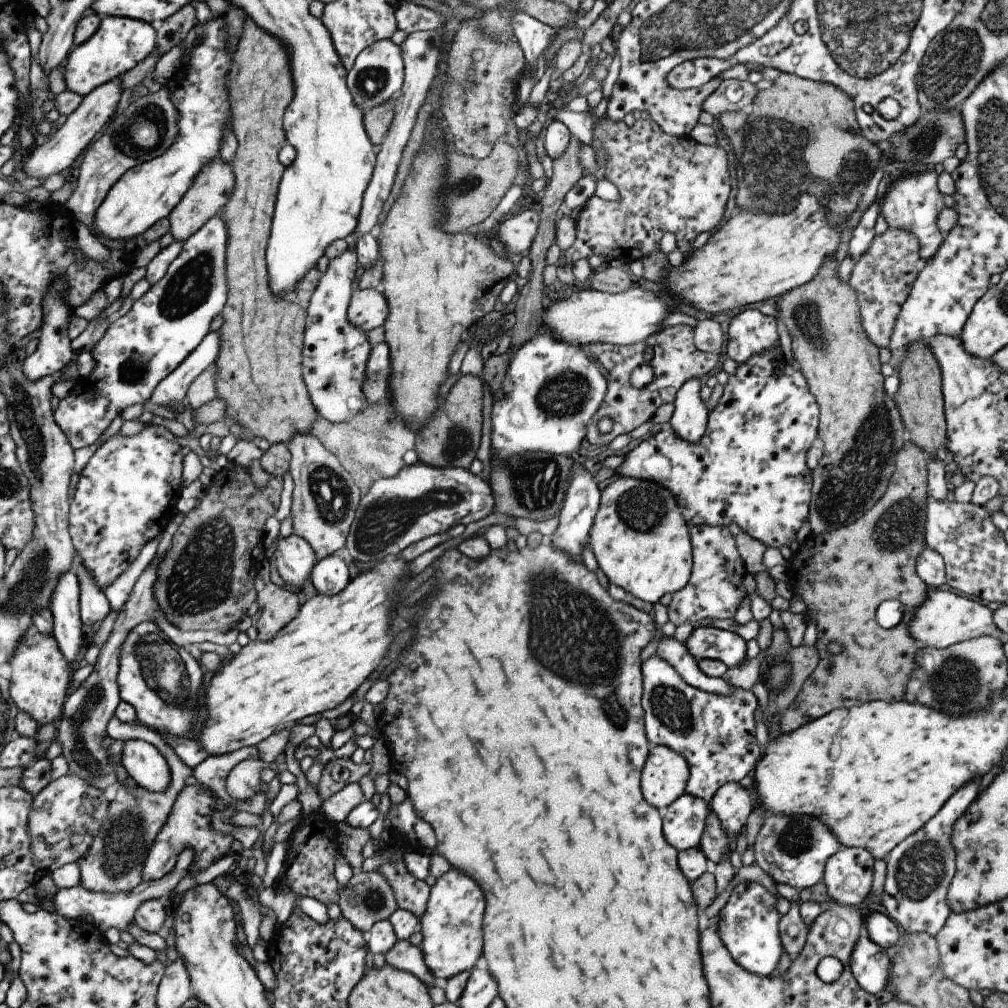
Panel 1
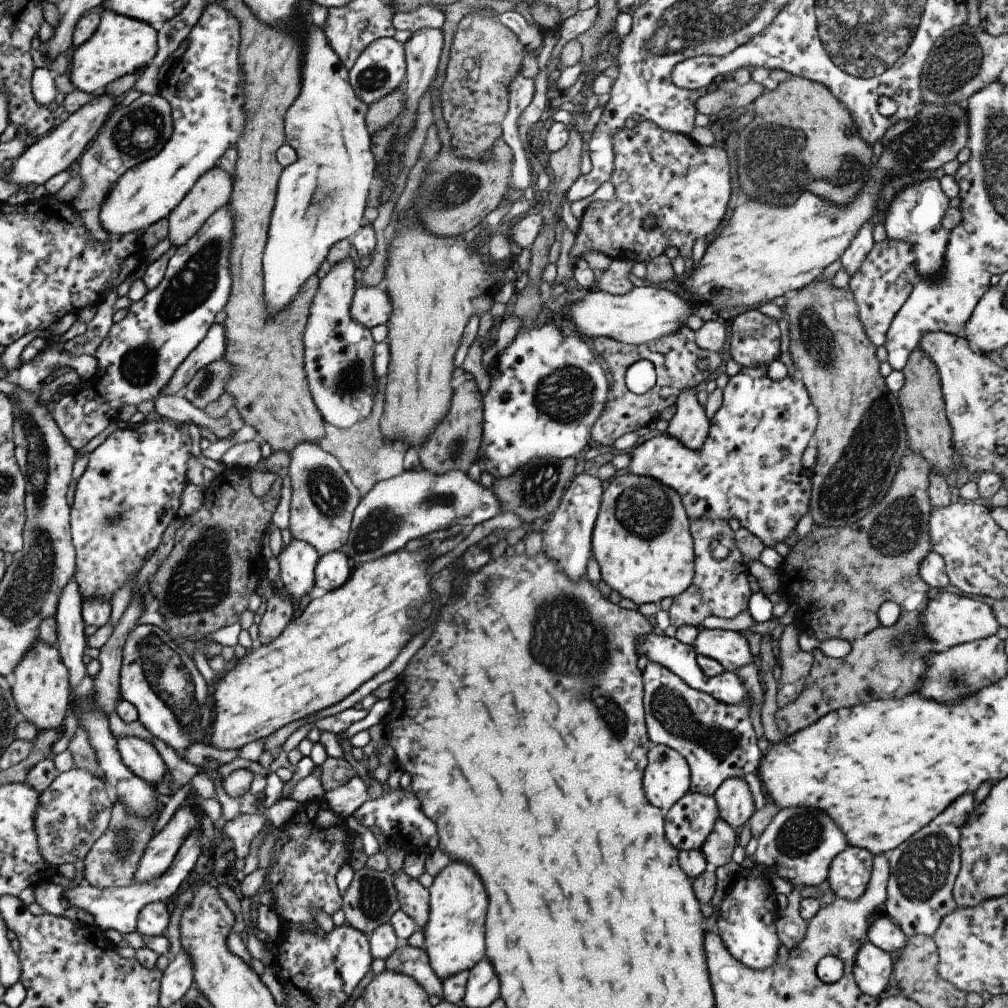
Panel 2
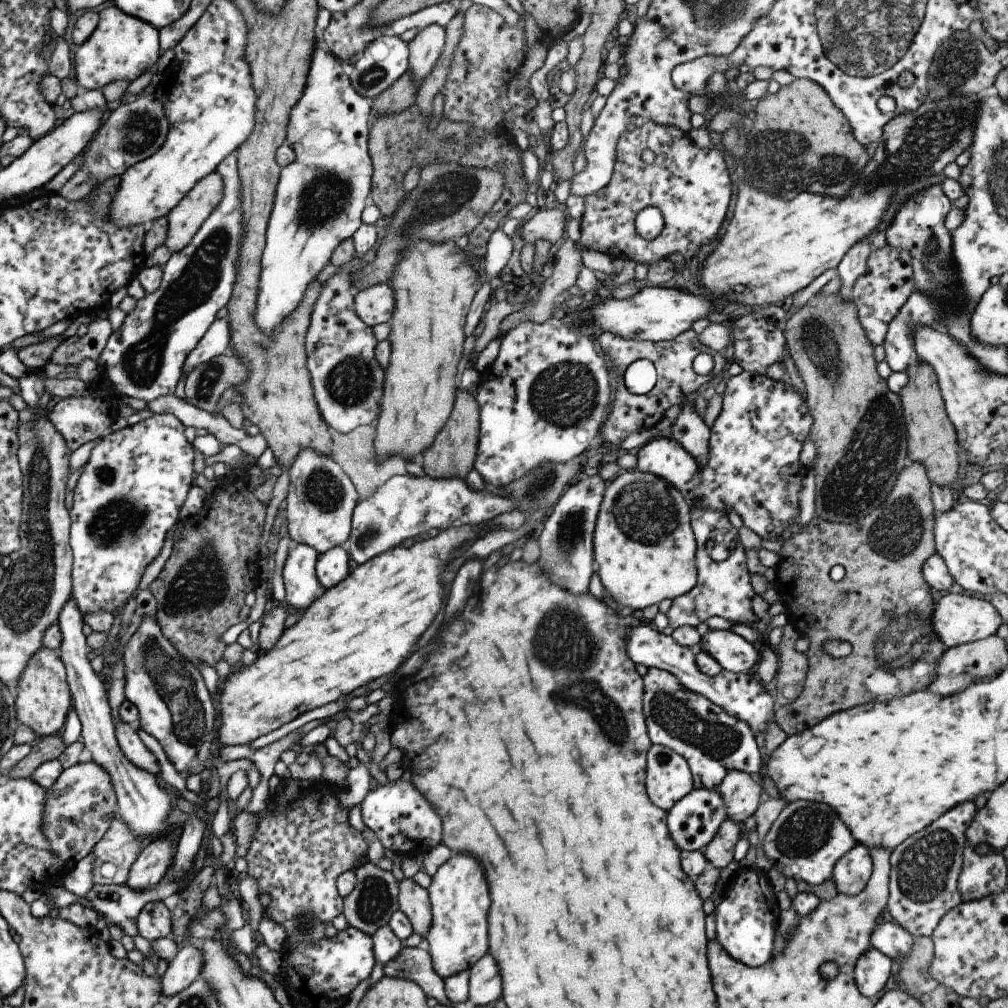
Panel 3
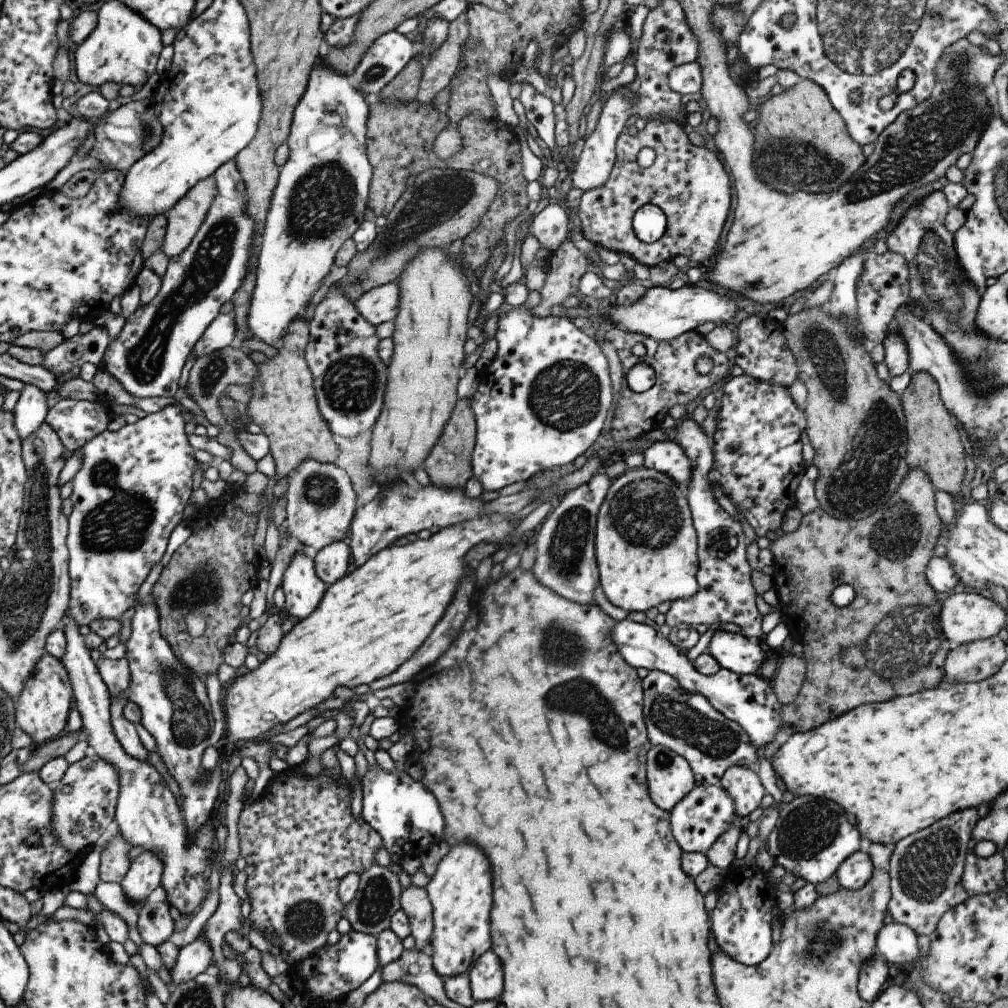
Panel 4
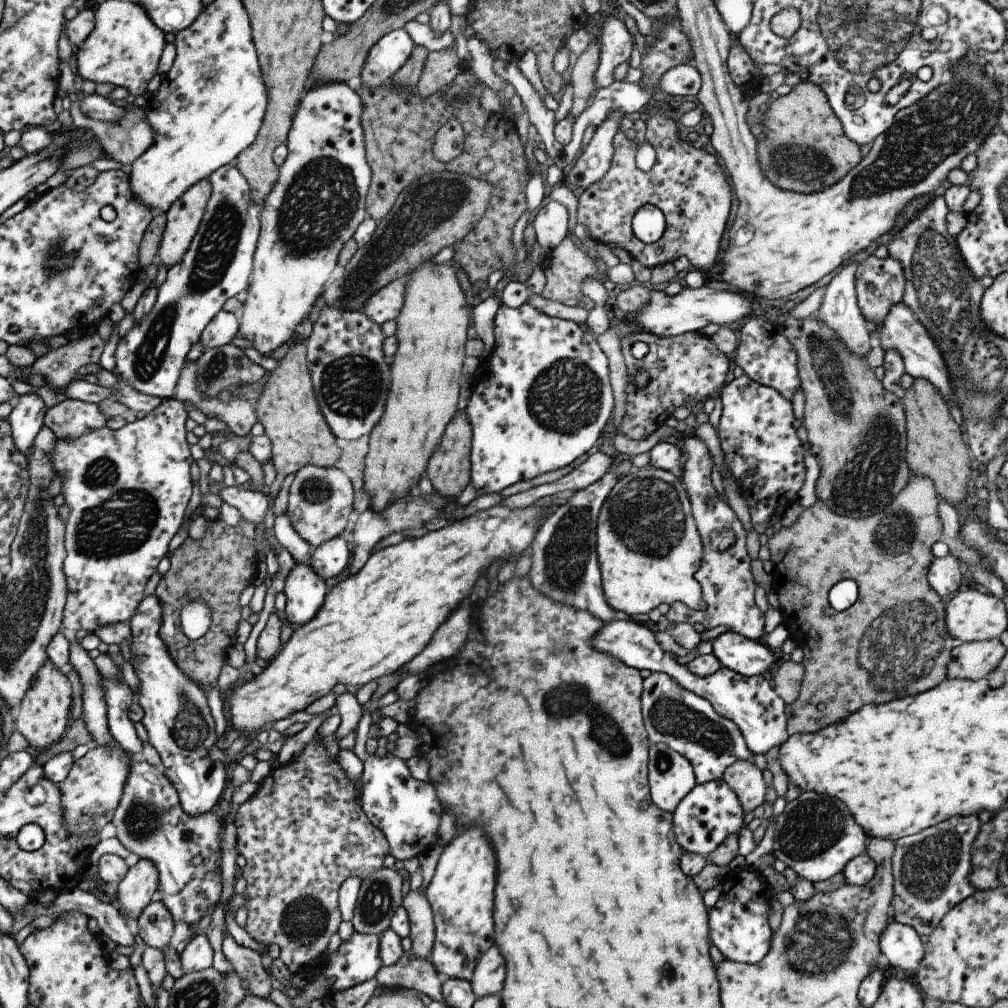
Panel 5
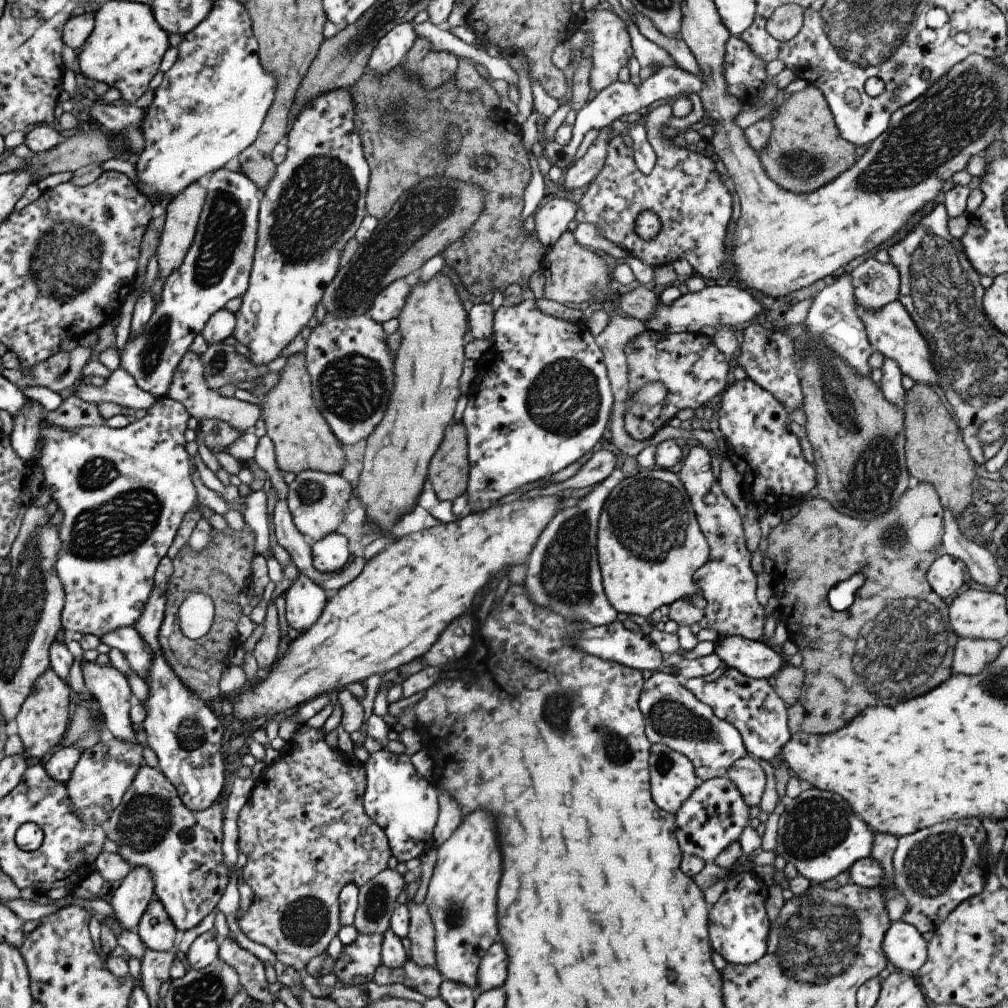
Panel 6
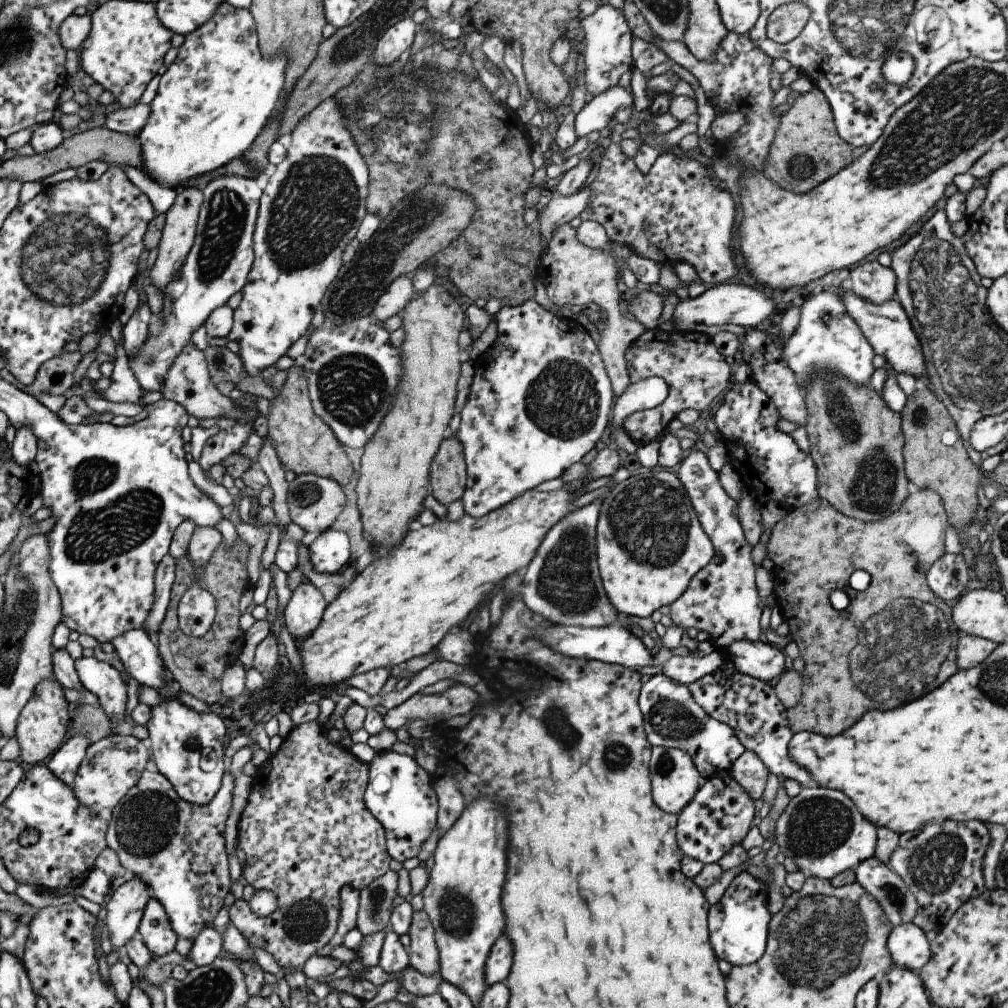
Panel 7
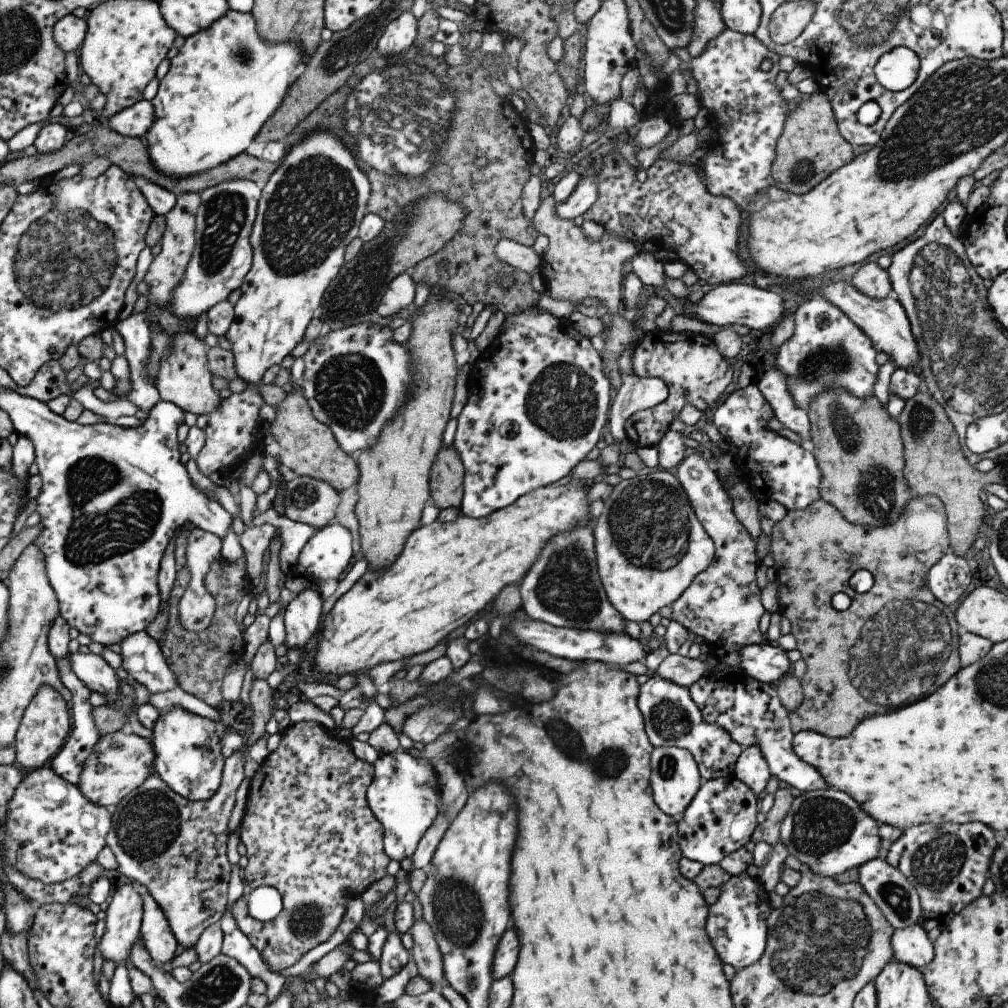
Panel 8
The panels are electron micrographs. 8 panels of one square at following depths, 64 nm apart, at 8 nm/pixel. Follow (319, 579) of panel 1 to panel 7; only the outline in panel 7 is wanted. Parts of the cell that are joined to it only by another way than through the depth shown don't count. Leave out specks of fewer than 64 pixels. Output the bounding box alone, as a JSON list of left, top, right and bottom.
[307,528,351,576]

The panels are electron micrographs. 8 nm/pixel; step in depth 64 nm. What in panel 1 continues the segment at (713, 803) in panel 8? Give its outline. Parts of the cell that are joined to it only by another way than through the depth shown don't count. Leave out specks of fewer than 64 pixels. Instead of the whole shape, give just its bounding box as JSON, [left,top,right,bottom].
[662,793,712,851]

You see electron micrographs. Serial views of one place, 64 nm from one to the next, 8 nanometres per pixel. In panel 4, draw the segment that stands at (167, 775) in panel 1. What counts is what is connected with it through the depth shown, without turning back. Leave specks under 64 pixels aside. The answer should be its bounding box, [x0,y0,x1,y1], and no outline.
[110,692,150,764]

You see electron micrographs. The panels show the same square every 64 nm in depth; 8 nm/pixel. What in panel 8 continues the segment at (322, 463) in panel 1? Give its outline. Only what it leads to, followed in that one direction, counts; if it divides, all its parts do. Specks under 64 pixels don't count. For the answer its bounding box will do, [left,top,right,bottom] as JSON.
[283,475,341,530]

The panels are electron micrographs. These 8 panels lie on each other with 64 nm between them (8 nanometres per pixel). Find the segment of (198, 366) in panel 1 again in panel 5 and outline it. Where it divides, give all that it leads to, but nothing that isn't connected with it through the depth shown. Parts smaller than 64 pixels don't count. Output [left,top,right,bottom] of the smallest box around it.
[200,311,239,350]

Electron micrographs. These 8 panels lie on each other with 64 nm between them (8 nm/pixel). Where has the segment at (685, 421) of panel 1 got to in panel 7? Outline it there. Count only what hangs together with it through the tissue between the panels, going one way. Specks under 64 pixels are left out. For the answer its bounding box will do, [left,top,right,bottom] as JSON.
[669,448,766,658]

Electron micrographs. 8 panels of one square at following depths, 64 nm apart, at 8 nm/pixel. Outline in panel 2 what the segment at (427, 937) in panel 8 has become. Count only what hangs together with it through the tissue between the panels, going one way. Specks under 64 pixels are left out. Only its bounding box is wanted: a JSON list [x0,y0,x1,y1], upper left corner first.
[392,870,429,930]

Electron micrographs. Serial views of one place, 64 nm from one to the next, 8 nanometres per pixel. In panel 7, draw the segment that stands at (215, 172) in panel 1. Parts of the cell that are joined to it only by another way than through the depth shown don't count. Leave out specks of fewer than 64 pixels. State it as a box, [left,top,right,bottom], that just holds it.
[148,185,203,292]

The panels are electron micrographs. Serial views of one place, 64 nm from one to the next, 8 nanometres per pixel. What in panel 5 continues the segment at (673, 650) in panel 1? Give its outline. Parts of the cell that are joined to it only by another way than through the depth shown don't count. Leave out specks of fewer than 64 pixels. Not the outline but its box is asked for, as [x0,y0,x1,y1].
[593,620,787,756]

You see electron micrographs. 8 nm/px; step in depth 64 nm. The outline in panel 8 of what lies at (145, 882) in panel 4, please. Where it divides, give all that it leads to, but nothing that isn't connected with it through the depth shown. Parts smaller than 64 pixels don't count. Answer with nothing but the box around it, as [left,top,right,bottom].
[100,880,143,966]

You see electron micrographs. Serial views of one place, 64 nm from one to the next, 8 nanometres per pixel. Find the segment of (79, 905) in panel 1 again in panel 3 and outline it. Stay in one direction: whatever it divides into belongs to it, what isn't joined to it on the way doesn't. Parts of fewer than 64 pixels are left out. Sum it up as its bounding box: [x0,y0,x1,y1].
[85,816,206,938]

